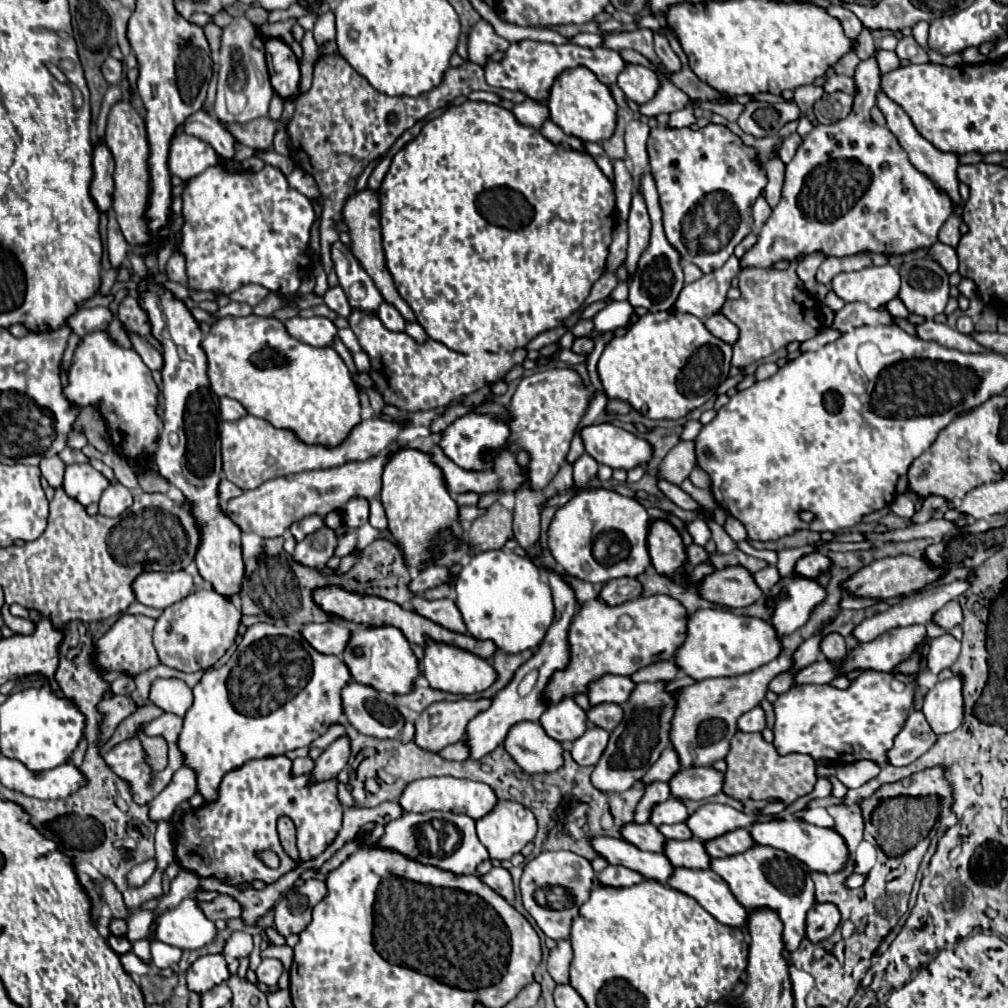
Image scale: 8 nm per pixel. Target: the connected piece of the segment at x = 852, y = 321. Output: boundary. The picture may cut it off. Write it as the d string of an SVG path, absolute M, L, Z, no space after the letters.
M853 302L845 304L841 311L837 311L835 321L833 321L831 327L835 327L835 329L845 333L845 331L850 331L864 325L889 325L891 319L893 317L887 311L879 313L879 311L875 311L875 309L872 309L867 304Z

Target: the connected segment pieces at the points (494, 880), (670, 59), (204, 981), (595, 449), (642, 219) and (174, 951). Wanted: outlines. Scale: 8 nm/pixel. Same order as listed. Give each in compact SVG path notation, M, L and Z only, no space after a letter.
M493 867L487 875L481 875L481 881L485 885L489 885L493 891L497 891L503 899L507 899L509 903L513 903L513 881L507 869L503 867Z
M655 31L655 53L657 53L661 65L663 65L667 71L677 73L677 71L681 69L681 61L679 61L679 57L677 57L675 51L671 49L669 41L665 39L665 35L661 35L659 31Z
M221 953L199 957L187 971L187 987L195 993L205 993L231 977L227 961Z
M611 423L587 425L579 431L585 451L603 465L613 469L631 469L635 465L647 463L651 457L651 447L643 437L615 427Z
M637 191L631 199L631 211L629 211L629 249L627 249L627 269L629 273L635 271L639 255L649 245L649 233L651 233L651 221L647 215L647 207L643 201L643 195Z
M151 941L151 957L155 967L163 969L163 967L171 967L175 963L179 963L181 959L181 949L179 947L171 947L167 943L159 943L159 941Z

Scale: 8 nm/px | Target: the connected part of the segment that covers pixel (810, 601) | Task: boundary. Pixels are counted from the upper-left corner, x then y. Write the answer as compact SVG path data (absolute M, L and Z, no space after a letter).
M785 575L785 577L781 577L771 587L771 591L761 597L763 605L773 611L769 623L775 627L775 633L777 633L779 639L785 637L785 635L791 635L799 627L803 627L809 621L809 617L815 611L815 607L821 605L825 599L827 599L827 589L819 581L807 579L807 577L801 577L801 575Z

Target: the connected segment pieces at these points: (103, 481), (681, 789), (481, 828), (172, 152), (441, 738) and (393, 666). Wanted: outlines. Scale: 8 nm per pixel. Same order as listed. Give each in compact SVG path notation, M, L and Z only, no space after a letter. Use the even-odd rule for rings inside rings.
M75 463L65 467L63 489L69 497L77 499L85 507L93 501L99 501L107 485L109 485L107 477L93 469L89 463Z
M689 767L681 769L671 781L671 795L677 799L707 799L723 789L725 775L713 767Z
M499 799L495 807L477 821L477 837L491 859L511 859L537 833L537 819L521 803Z
M177 131L169 149L169 171L181 179L201 175L207 167L219 165L219 157L209 143Z
M459 699L429 705L415 721L415 743L439 753L443 747L465 737L469 721L489 709L491 699Z
M359 627L351 633L349 647L343 653L343 661L347 663L353 679L357 683L375 687L377 691L391 693L391 695L405 695L413 687L413 679L419 675L419 663L409 647L409 641L397 627ZM363 647L361 657L353 657L351 649Z

